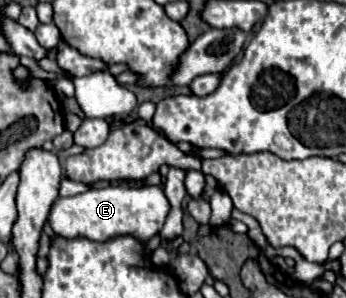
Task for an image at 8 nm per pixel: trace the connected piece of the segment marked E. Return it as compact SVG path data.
M104 186L92 188L70 198L58 198L50 212L50 226L62 238L88 238L92 242L108 242L118 236L132 236L138 242L148 242L156 236L170 212L170 202L160 186L126 188Z

